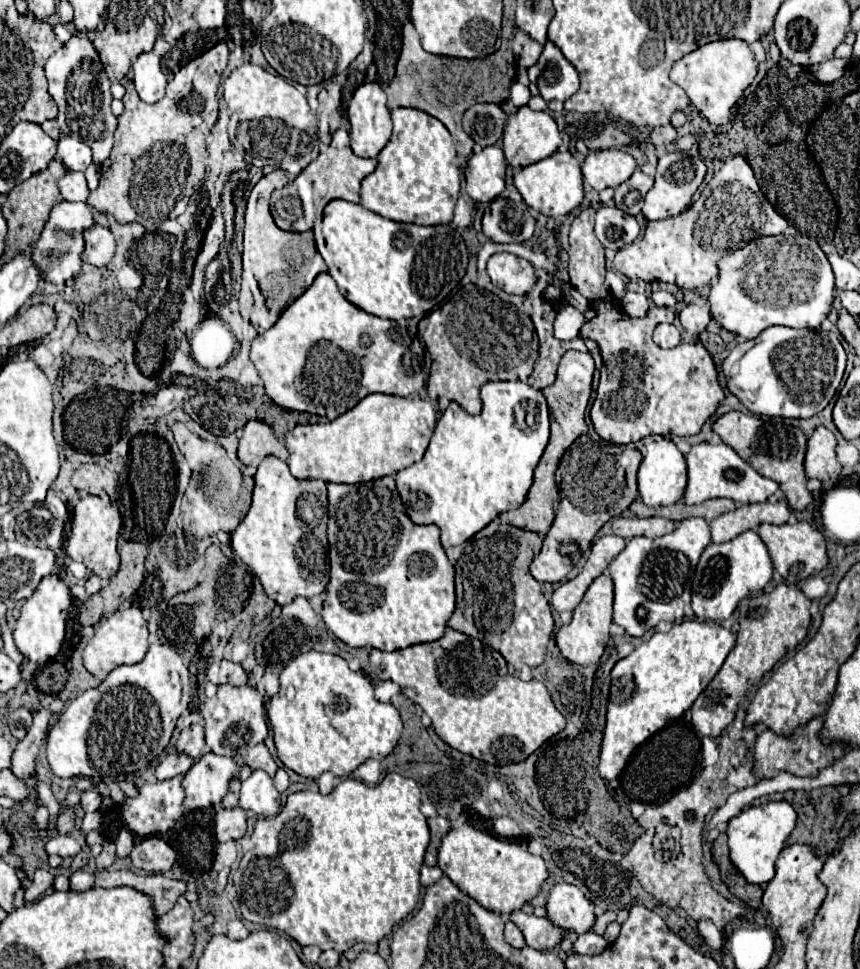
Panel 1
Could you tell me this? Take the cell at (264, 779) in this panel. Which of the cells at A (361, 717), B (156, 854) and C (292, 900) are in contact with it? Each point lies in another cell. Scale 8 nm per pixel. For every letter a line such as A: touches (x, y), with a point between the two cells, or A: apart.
A: apart
B: apart
C: touches (270, 816)

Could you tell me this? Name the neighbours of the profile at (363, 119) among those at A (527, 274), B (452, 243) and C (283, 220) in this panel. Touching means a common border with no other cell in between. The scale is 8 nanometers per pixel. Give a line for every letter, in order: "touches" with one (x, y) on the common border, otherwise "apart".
A: apart
B: apart
C: touches (354, 152)

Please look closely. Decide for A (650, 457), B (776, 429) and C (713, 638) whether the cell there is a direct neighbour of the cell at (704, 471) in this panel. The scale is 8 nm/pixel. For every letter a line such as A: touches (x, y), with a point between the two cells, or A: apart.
A: touches (687, 477)
B: touches (750, 465)
C: apart

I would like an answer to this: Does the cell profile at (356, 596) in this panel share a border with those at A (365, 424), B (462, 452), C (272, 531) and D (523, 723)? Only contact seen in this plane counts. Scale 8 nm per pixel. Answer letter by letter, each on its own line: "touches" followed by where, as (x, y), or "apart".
A: touches (360, 482)
B: touches (412, 520)
C: touches (327, 536)
D: touches (411, 645)

